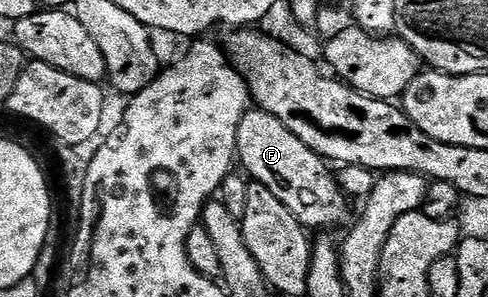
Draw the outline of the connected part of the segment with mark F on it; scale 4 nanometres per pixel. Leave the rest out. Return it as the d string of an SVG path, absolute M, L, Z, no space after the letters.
M258 108L248 109L237 128L235 153L238 165L243 165L254 181L265 184L265 188L269 188L269 192L273 192L273 196L297 216L302 226L312 231L323 230L326 226L339 226L346 220L352 203L340 188L332 167L313 152L313 148L301 144L301 140L277 120L277 116Z

